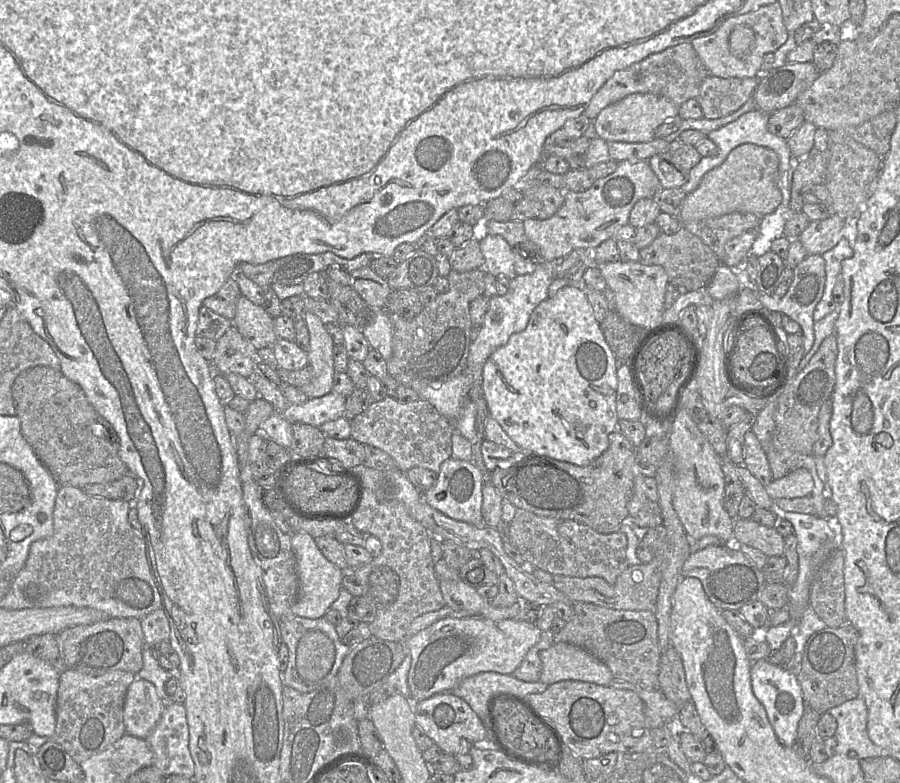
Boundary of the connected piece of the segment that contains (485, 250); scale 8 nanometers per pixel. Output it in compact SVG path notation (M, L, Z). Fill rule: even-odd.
M488 233L479 234L479 246L484 257L483 270L509 279L516 277L514 269L515 251L507 241L499 236Z

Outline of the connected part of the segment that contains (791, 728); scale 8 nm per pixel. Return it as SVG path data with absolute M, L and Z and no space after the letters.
M760 659L752 662L751 687L756 698L765 708L779 742L786 747L794 747L798 724L805 709L801 685L796 675L782 666L771 664L767 659Z

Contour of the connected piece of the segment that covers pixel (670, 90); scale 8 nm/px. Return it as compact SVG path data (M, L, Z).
M691 43L680 44L652 54L640 62L615 72L593 95L583 114L595 121L604 108L636 93L664 96L680 106L687 100L698 97L702 82L707 75L709 74Z

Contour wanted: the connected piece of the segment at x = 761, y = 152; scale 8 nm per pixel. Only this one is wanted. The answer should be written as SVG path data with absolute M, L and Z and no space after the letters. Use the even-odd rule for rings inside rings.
M751 143L733 149L725 161L707 172L699 186L685 195L679 214L681 222L720 217L733 212L748 212L760 216L774 212L781 204L781 192L776 186L778 155L771 149Z

